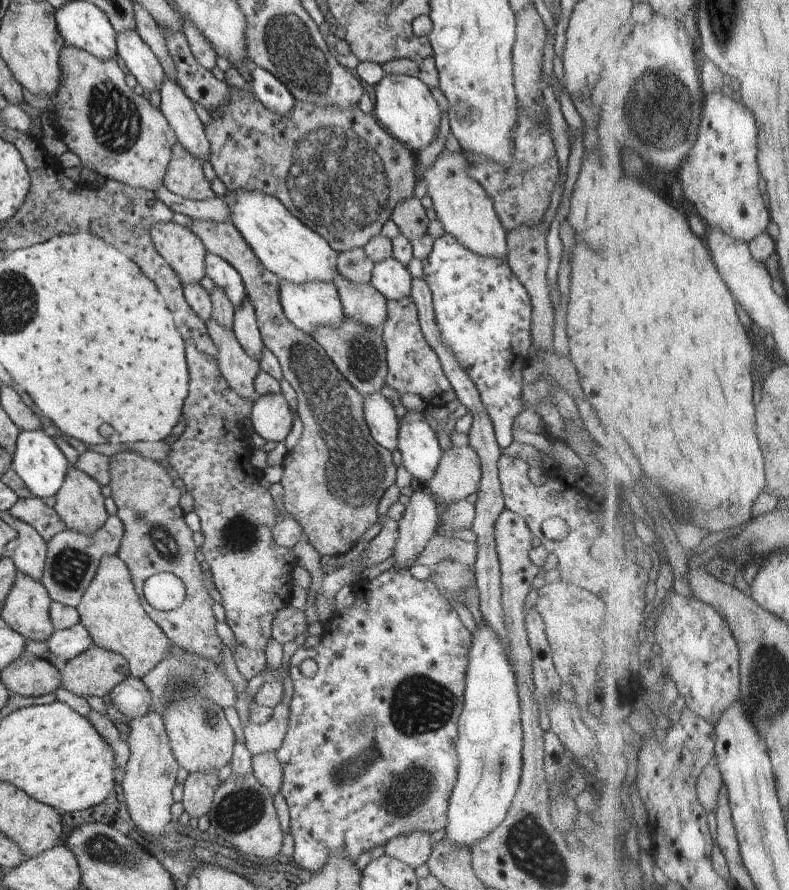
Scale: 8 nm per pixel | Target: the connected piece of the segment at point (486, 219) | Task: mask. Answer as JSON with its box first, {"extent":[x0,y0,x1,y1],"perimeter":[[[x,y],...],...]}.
{"extent":[425,149,507,261],"perimeter":[[[445,149],[438,159],[425,171],[427,194],[433,201],[436,215],[446,233],[450,234],[462,247],[476,255],[507,261],[507,233],[499,222],[493,208],[493,200],[476,180],[467,174],[466,160],[461,153],[447,152]]]}

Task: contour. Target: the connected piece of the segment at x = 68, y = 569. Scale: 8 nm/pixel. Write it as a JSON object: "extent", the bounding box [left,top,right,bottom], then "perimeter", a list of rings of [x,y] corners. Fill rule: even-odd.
{"extent":[41,516,124,607],"perimeter":[[[109,516],[103,528],[94,537],[86,537],[75,531],[65,529],[47,543],[47,560],[41,584],[46,588],[51,601],[57,601],[68,607],[78,607],[88,586],[95,578],[104,552],[115,551],[124,537],[124,526],[118,516]]]}

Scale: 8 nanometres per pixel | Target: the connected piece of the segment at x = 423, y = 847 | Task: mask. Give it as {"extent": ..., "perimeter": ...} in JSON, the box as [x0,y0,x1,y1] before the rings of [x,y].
{"extent":[384,831,433,870],"perimeter":[[[415,831],[406,837],[394,837],[384,847],[384,853],[414,870],[427,863],[433,852],[431,834]]]}

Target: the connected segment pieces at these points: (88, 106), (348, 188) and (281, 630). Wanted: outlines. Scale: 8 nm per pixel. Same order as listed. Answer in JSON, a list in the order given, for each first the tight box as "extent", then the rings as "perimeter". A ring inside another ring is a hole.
[{"extent":[50,44,177,194],"perimeter":[[[65,44],[60,54],[60,65],[64,79],[61,88],[50,95],[56,107],[54,114],[57,117],[58,138],[80,157],[83,167],[100,174],[104,179],[113,179],[134,189],[142,188],[156,194],[164,185],[173,147],[177,144],[177,137],[160,108],[155,108],[143,98],[118,66],[116,57],[100,61],[84,50]]]},{"extent":[204,87,417,254],"perimeter":[[[230,87],[229,91],[231,92],[230,99],[225,102],[218,113],[210,113],[212,121],[210,124],[204,125],[211,149],[208,161],[214,167],[217,178],[227,187],[228,193],[264,192],[266,195],[279,199],[281,204],[289,208],[289,212],[293,216],[296,216],[303,224],[318,232],[337,254],[356,248],[363,250],[372,238],[381,234],[384,224],[391,219],[396,206],[415,195],[415,184],[417,182],[415,153],[400,140],[388,134],[372,113],[364,114],[358,107],[342,111],[336,107],[320,107],[307,101],[295,100],[292,113],[283,116],[267,110],[250,91],[242,93],[233,87]]]},{"extent":[271,604,307,646],"perimeter":[[[289,604],[276,612],[271,623],[271,638],[283,646],[303,634],[307,626],[304,612]]]}]

